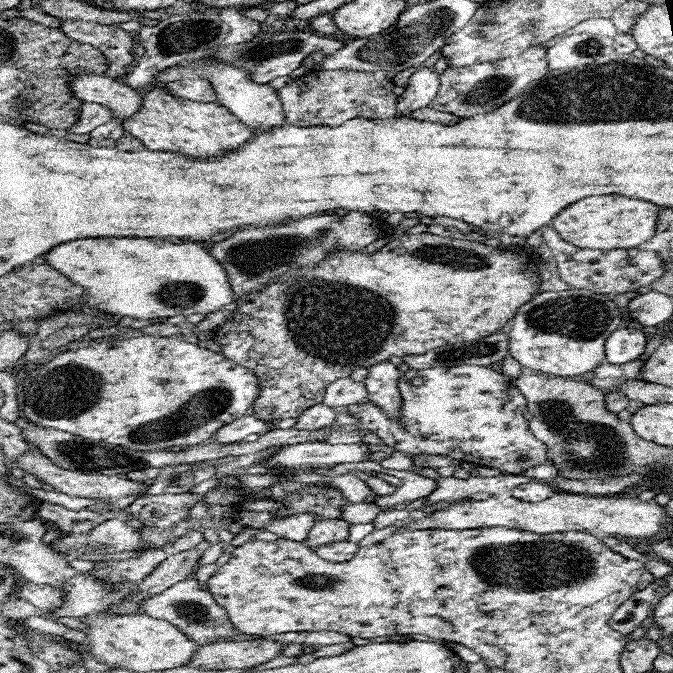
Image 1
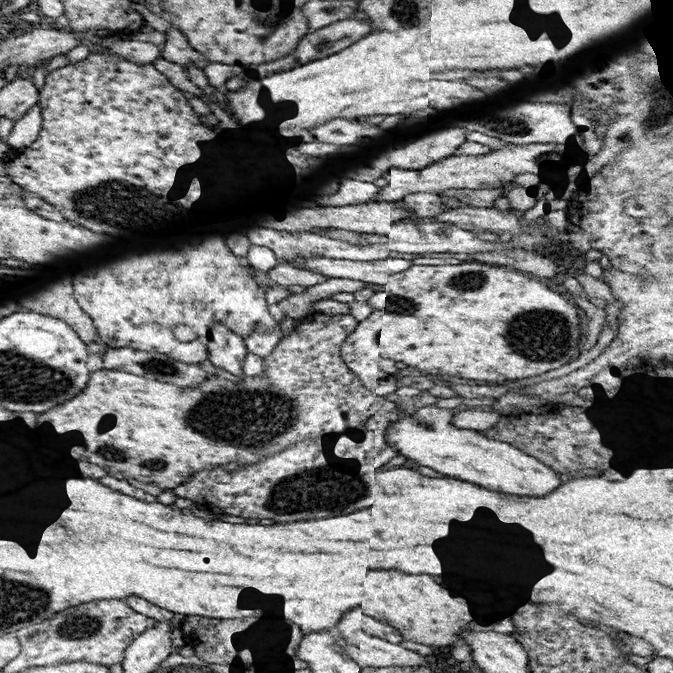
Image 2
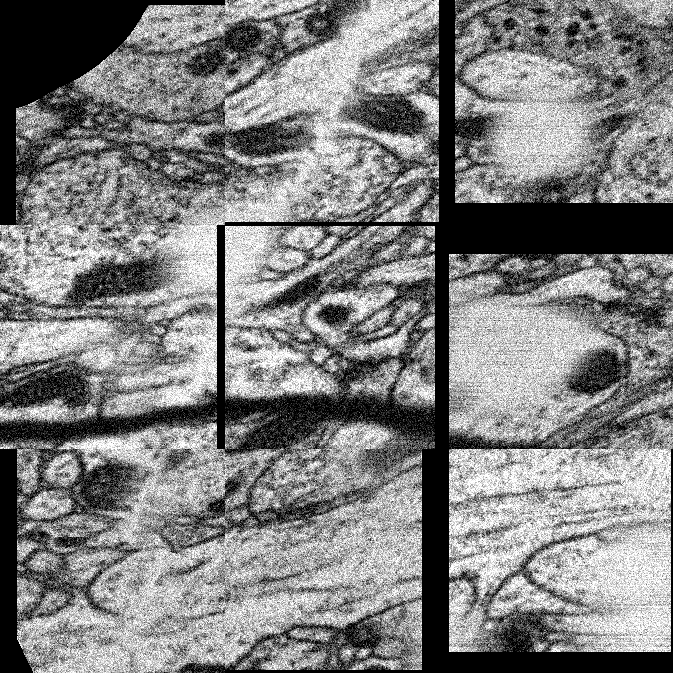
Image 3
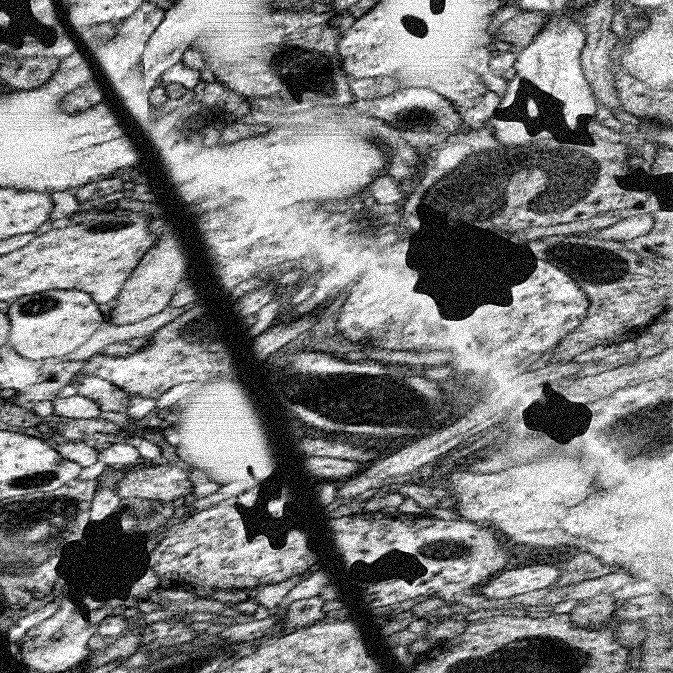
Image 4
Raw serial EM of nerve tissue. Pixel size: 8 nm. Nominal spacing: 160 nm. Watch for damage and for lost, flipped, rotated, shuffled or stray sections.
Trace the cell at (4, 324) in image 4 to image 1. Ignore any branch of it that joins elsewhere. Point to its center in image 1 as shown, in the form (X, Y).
(627, 346)

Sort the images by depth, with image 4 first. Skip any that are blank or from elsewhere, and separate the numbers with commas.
4, 3, 2, 1

